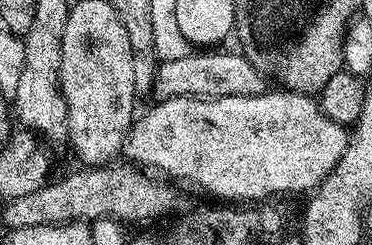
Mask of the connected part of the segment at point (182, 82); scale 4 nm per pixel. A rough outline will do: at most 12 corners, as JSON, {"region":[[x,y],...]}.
{"region":[[242,52],[159,61],[156,102],[256,97],[268,78]]}

